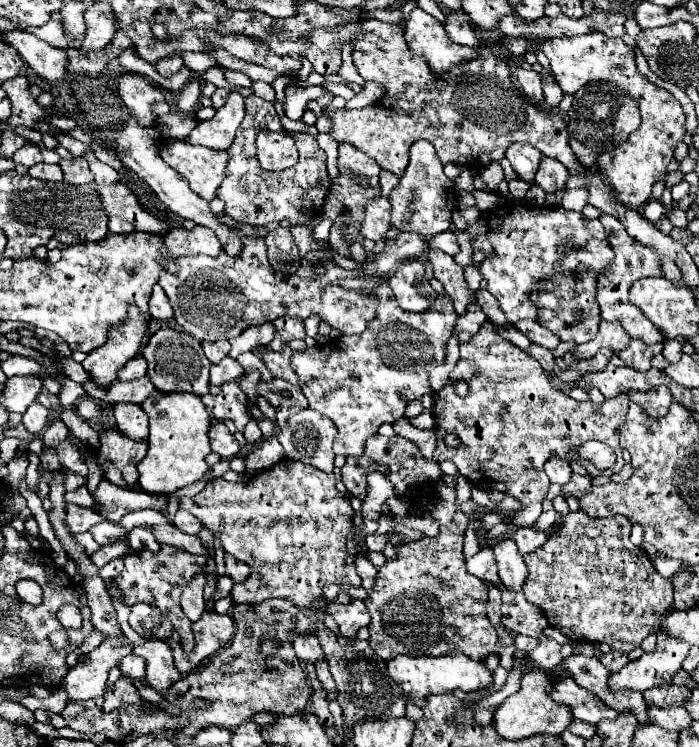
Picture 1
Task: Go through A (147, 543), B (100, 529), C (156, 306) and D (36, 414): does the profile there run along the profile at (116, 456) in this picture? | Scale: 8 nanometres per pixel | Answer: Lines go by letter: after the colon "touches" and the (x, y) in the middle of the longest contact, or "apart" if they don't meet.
A: apart
B: apart
C: apart
D: apart

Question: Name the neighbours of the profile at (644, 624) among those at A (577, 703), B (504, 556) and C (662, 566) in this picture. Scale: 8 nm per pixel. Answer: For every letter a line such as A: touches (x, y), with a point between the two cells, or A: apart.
A: apart
B: touches (527, 574)
C: touches (656, 570)

